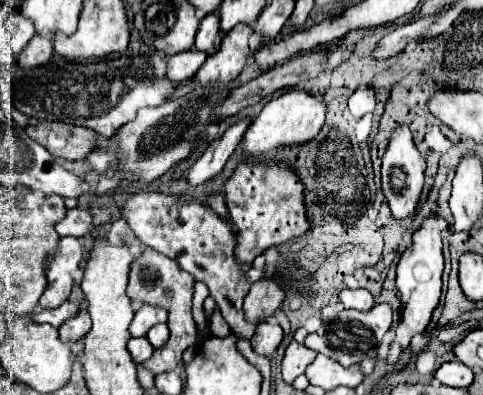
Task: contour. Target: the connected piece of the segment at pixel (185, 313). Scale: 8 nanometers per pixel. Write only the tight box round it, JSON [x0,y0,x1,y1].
[126,248,198,374]

